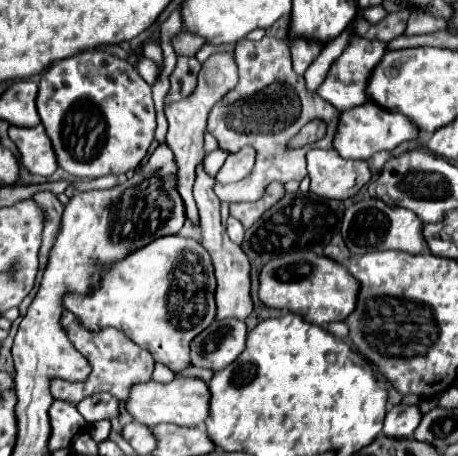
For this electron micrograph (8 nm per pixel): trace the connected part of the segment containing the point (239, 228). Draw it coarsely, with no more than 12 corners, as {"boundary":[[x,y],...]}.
{"boundary":[[228,218],[226,232],[232,242],[242,244],[244,226],[236,218]]}

